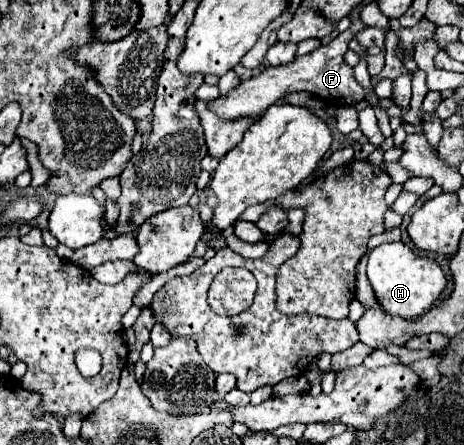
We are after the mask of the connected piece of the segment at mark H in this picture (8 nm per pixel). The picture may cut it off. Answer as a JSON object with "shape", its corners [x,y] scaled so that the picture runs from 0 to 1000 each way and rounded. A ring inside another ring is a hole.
{"shape":[[[841,544],[810,553],[793,575],[793,629],[810,656],[810,670],[828,701],[853,706],[866,715],[905,715],[931,692],[961,647],[961,620],[948,593],[918,575],[901,571],[871,544]]]}

